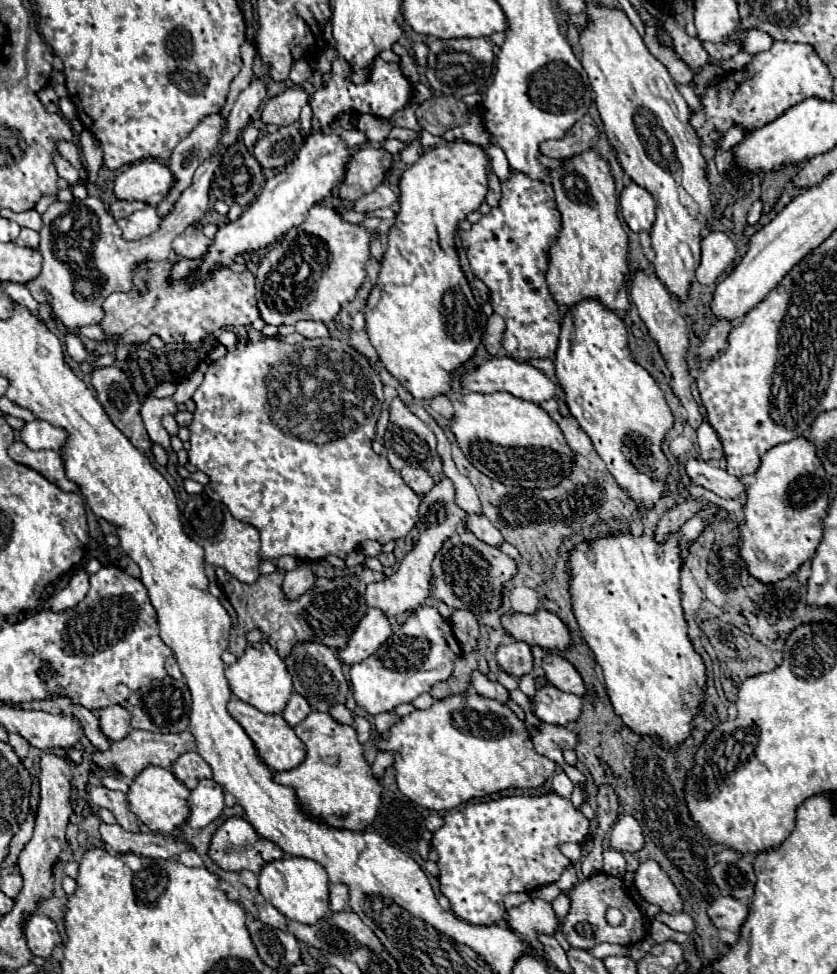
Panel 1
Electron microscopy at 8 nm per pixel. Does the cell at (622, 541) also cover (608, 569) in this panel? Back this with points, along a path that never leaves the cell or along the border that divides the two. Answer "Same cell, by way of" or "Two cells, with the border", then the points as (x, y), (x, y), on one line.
Same cell, by way of (615, 544)

